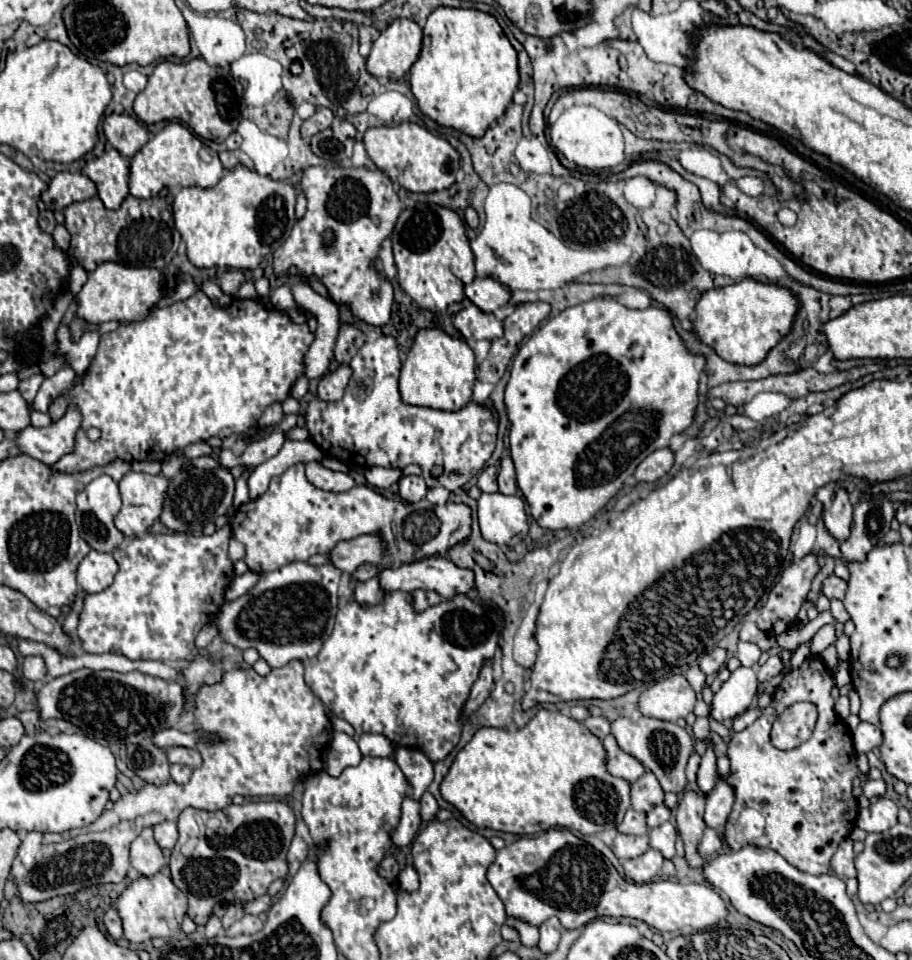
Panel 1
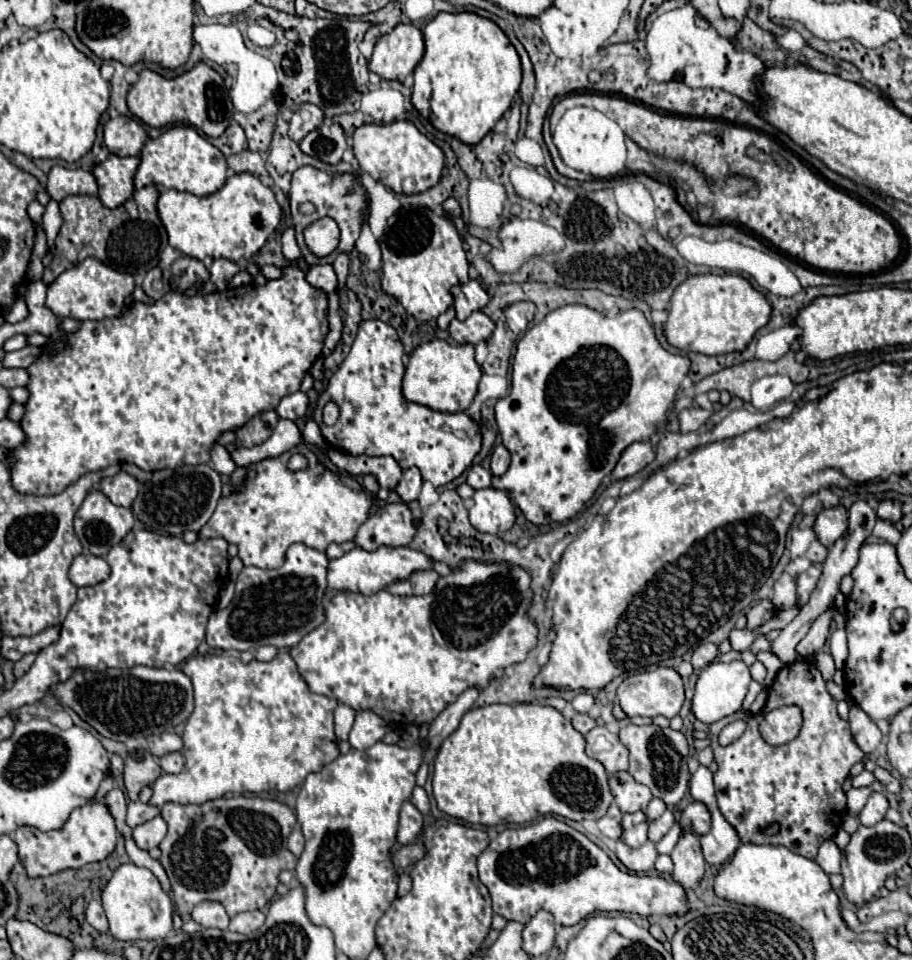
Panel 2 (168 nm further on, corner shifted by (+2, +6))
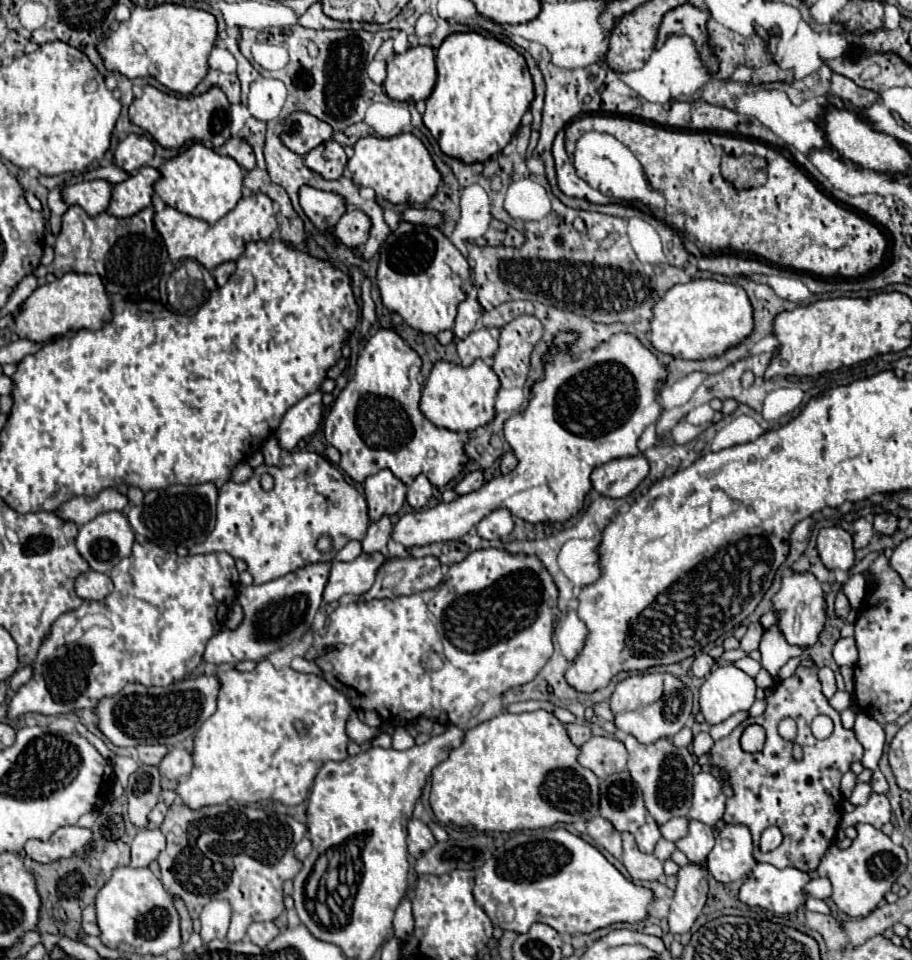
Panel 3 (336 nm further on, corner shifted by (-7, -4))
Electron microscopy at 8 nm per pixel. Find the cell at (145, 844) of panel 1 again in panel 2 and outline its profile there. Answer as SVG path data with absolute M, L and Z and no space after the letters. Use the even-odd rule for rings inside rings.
M128 802L128 818L126 818L126 822L128 822L128 826L130 828L136 828L136 826L140 826L140 824L144 824L146 820L152 820L154 816L158 816L160 814L160 808L154 808L154 806L148 806L148 804L142 804L142 802Z

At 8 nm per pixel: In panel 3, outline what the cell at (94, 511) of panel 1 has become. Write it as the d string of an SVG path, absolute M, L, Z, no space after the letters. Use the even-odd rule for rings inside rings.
M103 512L83 524L77 534L77 552L89 568L107 574L115 564L131 554L135 534L121 512Z

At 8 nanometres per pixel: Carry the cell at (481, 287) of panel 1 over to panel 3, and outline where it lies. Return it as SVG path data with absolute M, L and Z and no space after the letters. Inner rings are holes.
M477 300L461 302L457 306L457 318L455 318L455 326L453 326L455 340L467 338L467 334L473 330L473 324L477 322L479 316L481 316L481 306Z

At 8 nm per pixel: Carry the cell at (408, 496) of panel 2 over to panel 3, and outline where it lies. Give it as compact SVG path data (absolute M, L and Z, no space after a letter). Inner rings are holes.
M417 476L417 478L413 480L413 484L407 488L407 502L409 502L415 510L421 510L423 506L427 506L431 494L433 494L433 486L431 486L431 482L427 480L427 476Z

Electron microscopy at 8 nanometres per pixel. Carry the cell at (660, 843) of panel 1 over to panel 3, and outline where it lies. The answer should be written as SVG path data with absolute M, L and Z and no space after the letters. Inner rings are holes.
M671 818L661 826L661 834L665 840L677 842L687 834L687 828L689 828L689 818Z

